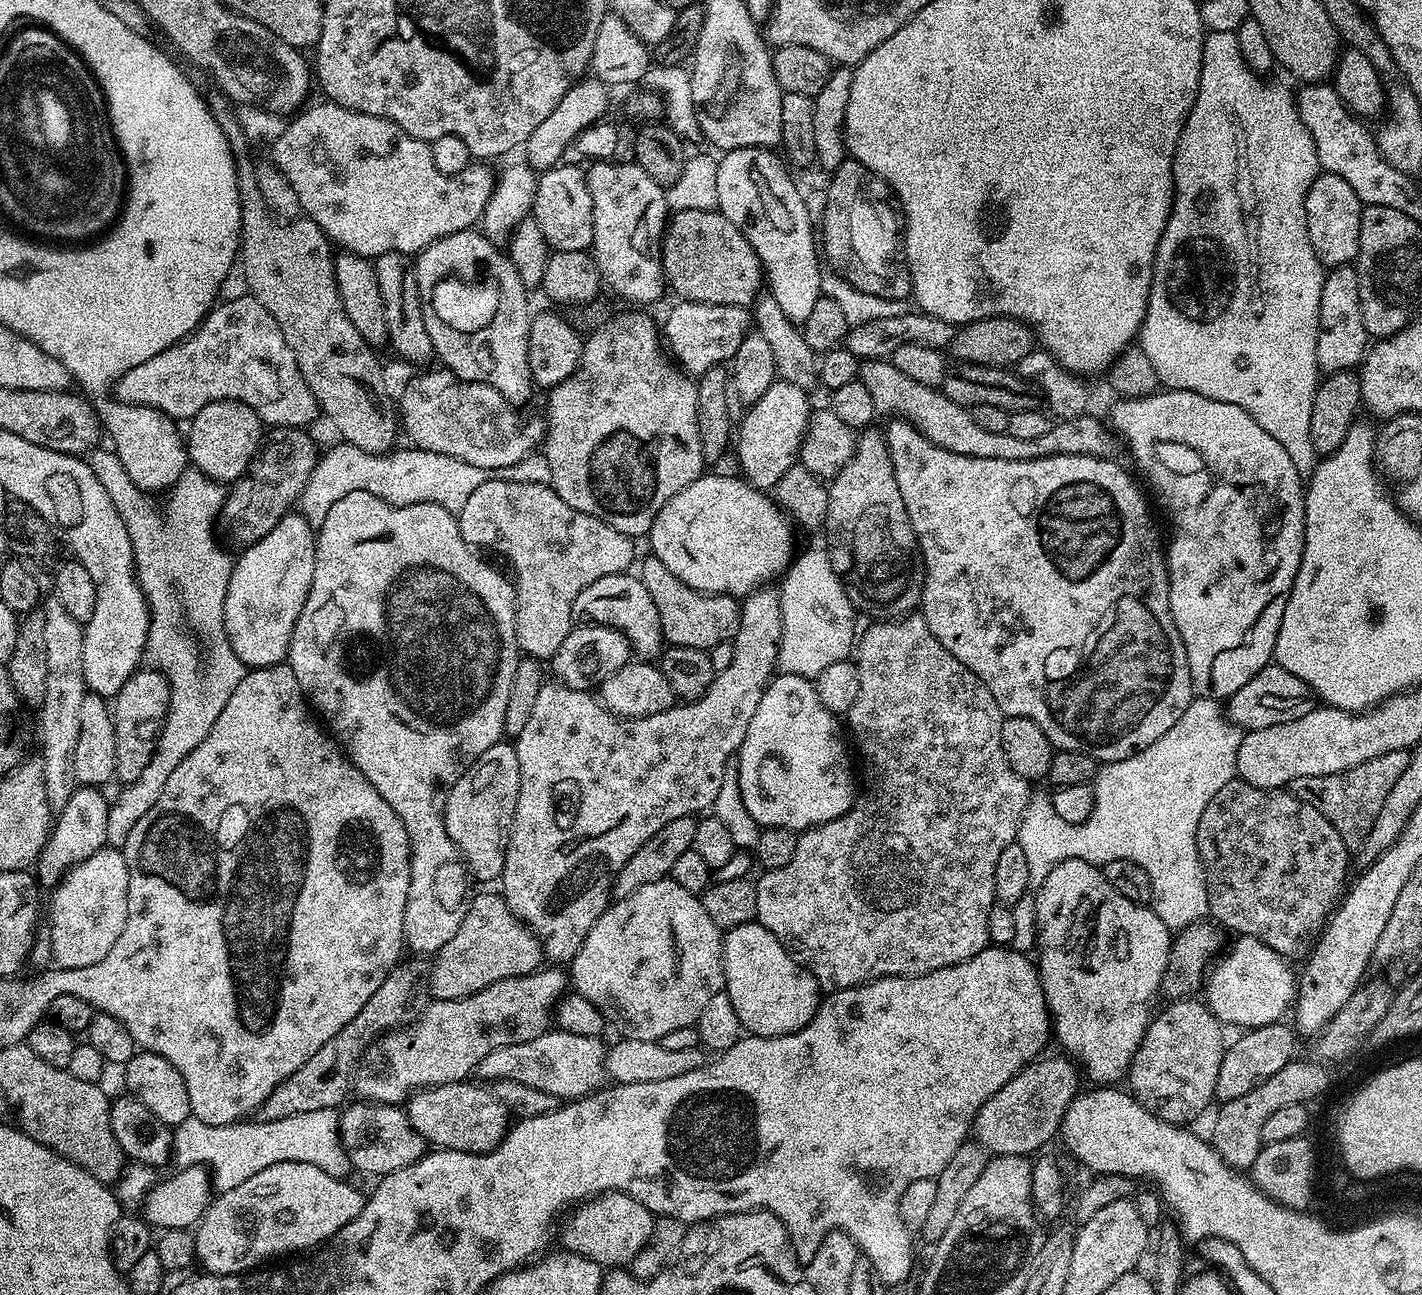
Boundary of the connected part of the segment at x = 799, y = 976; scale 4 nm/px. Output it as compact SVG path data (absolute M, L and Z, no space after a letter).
M759 922L743 924L727 929L724 941L724 991L734 1005L738 1022L745 1033L753 1036L785 1036L802 1030L820 1009L822 989L818 981L808 973L792 955L784 949L784 943Z

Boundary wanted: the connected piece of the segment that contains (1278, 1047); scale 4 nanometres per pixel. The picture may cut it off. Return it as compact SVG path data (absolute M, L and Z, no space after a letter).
M1288 1022L1250 1028L1237 1035L1240 1037L1225 1047L1222 1067L1218 1070L1215 1099L1223 1102L1242 1098L1242 1094L1250 1094L1250 1090L1254 1090L1254 1086L1270 1078L1270 1074L1278 1074L1278 1070L1282 1070L1282 1066L1286 1066L1297 1055L1295 1035L1297 1036L1297 1033L1293 1025Z

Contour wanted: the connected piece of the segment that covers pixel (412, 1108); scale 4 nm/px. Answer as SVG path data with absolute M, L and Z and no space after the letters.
M473 1082L459 1084L443 1084L437 1088L421 1088L412 1093L406 1101L406 1111L410 1126L422 1134L422 1138L429 1145L443 1150L449 1148L455 1152L490 1152L504 1140L510 1127L510 1113L498 1102L498 1098L487 1087L479 1088Z

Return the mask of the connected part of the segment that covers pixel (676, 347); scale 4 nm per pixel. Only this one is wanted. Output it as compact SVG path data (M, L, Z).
M680 300L669 310L664 324L662 320L662 340L671 359L689 376L699 378L706 370L731 361L738 346L742 346L742 338L746 338L753 328L754 316L748 308Z

